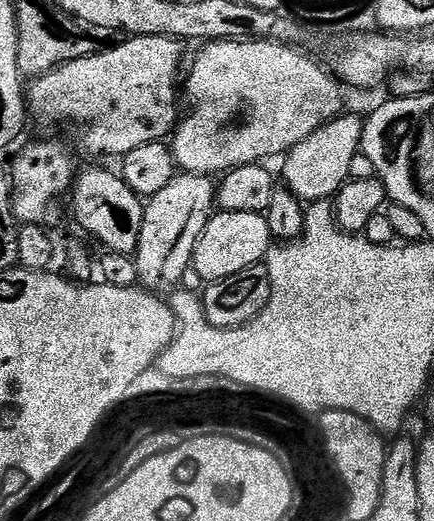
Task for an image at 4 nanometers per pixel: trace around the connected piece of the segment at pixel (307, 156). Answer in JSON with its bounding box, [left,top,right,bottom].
[280,112,365,204]

